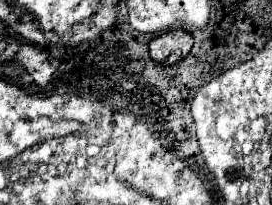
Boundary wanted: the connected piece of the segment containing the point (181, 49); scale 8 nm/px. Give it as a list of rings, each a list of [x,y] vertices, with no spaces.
[[[177,29],[177,31],[171,31],[171,33],[165,33],[165,35],[155,37],[151,41],[151,45],[149,45],[149,55],[157,63],[173,65],[181,57],[189,55],[191,47],[193,47],[191,33],[189,31],[183,31],[183,29]]]

